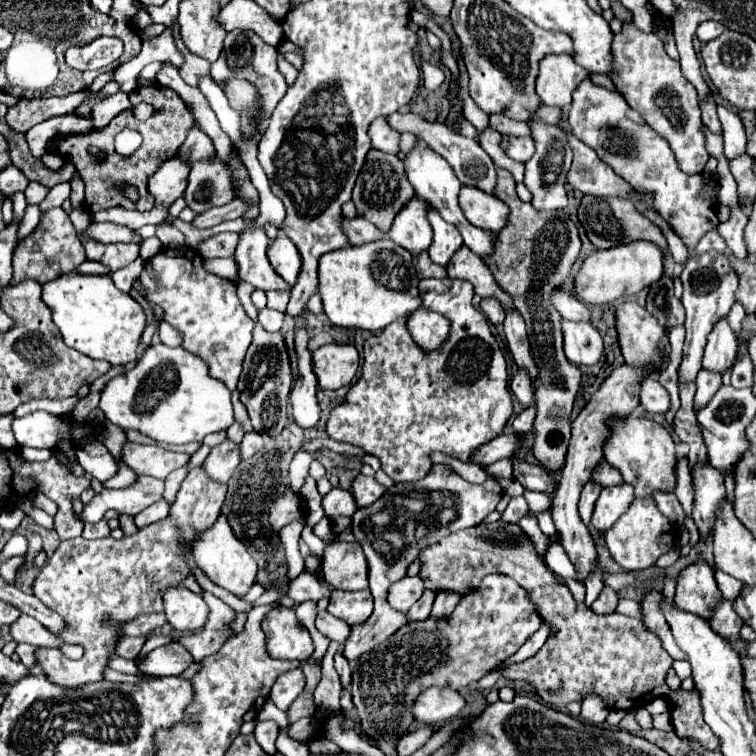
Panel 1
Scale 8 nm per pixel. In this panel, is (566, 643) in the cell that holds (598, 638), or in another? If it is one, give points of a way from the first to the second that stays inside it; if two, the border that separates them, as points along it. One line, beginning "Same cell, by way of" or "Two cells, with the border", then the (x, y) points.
Same cell, by way of (584, 643)

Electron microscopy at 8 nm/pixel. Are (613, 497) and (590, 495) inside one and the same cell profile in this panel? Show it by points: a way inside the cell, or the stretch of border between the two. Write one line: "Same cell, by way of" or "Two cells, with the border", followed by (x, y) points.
Two cells, with the border (591, 524), (592, 514), (594, 513), (596, 500), (598, 500), (598, 498), (600, 497), (601, 491), (603, 489)

